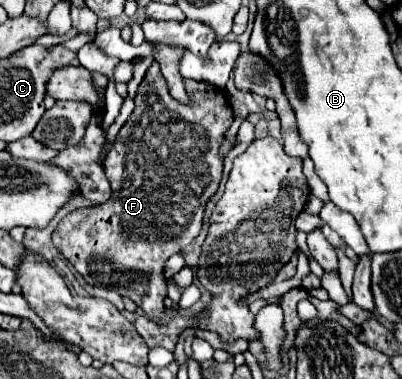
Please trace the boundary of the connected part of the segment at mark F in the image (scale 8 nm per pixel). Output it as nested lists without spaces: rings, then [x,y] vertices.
[[[151,63],[137,89],[135,109],[123,123],[113,147],[105,157],[105,175],[113,189],[111,199],[103,205],[75,209],[73,213],[65,215],[53,231],[55,247],[63,253],[65,259],[71,261],[75,271],[87,283],[105,289],[117,289],[121,295],[133,299],[133,303],[139,305],[151,321],[163,321],[167,311],[163,305],[163,299],[167,297],[167,279],[163,277],[167,259],[187,247],[203,227],[205,205],[217,193],[223,173],[219,145],[225,137],[225,131],[233,123],[229,99],[225,99],[221,89],[191,79],[185,79],[185,89],[189,103],[173,101],[159,63]]]

